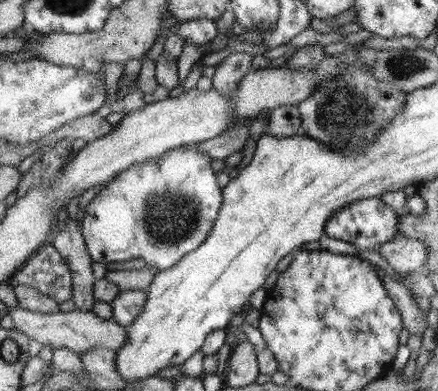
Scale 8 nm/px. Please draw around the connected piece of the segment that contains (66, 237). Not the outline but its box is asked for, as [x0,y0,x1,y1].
[51,219,97,310]

